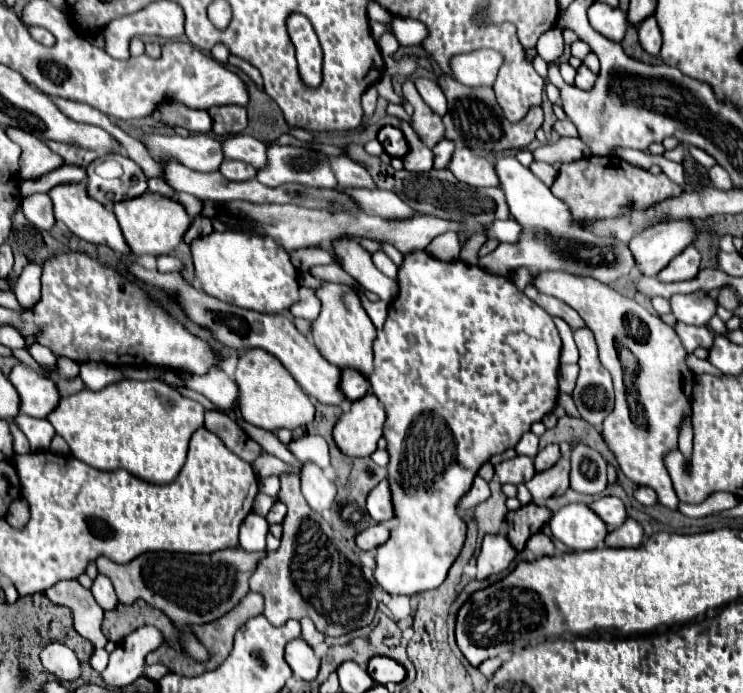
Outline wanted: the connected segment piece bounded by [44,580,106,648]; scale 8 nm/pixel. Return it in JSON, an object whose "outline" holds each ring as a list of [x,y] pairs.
{"outline":[[[68,580],[68,582],[58,582],[52,588],[44,592],[52,602],[60,606],[68,606],[78,614],[78,632],[84,634],[96,648],[102,648],[106,644],[104,634],[100,632],[102,616],[104,612],[92,598],[90,590],[84,590],[78,580]]]}

